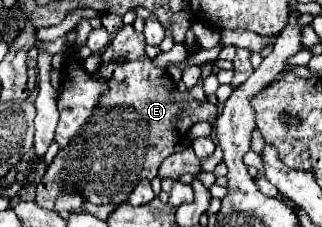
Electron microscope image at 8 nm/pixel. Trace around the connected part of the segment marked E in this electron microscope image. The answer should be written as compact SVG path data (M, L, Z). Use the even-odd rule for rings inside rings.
M124 25L102 53L98 77L108 79L108 93L102 95L102 107L92 117L86 131L56 155L40 185L36 203L54 211L54 199L66 187L94 205L120 205L128 199L140 179L154 179L160 163L174 153L174 145L198 121L214 123L216 105L206 101L198 81L190 93L180 93L164 69L158 69L144 55L144 35Z

